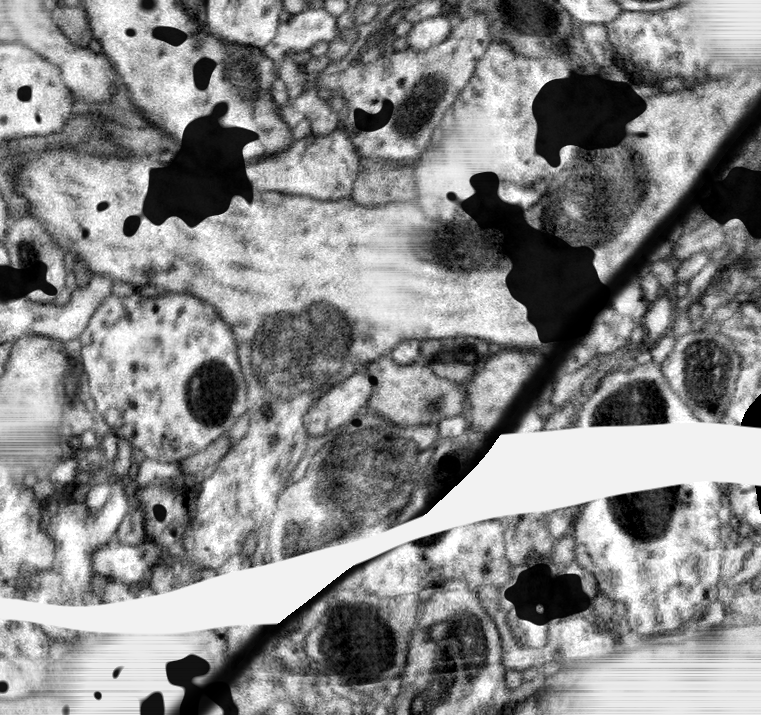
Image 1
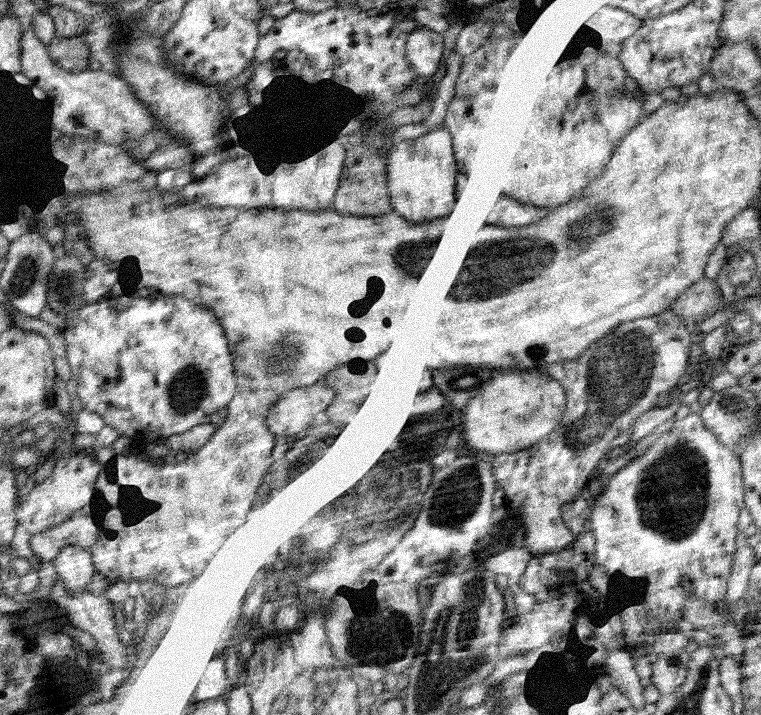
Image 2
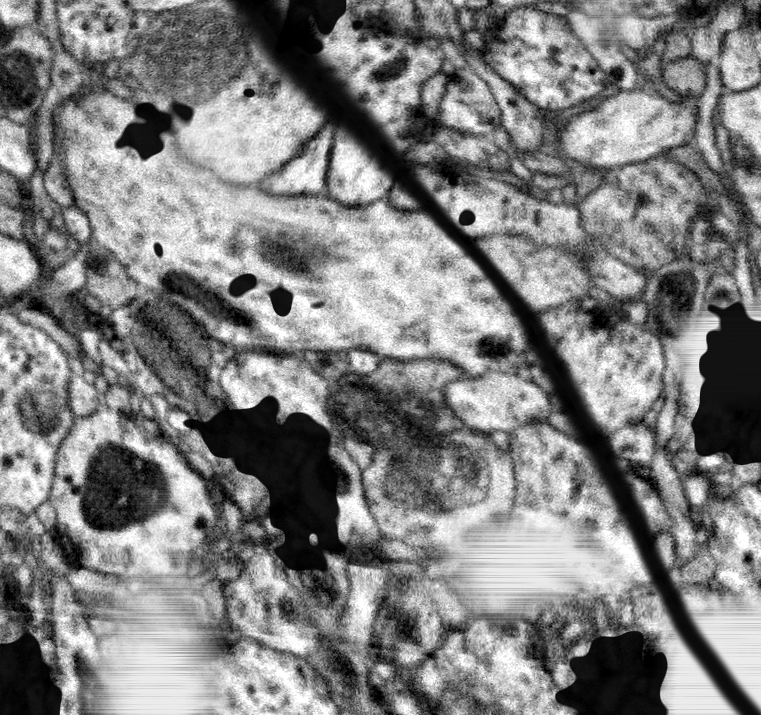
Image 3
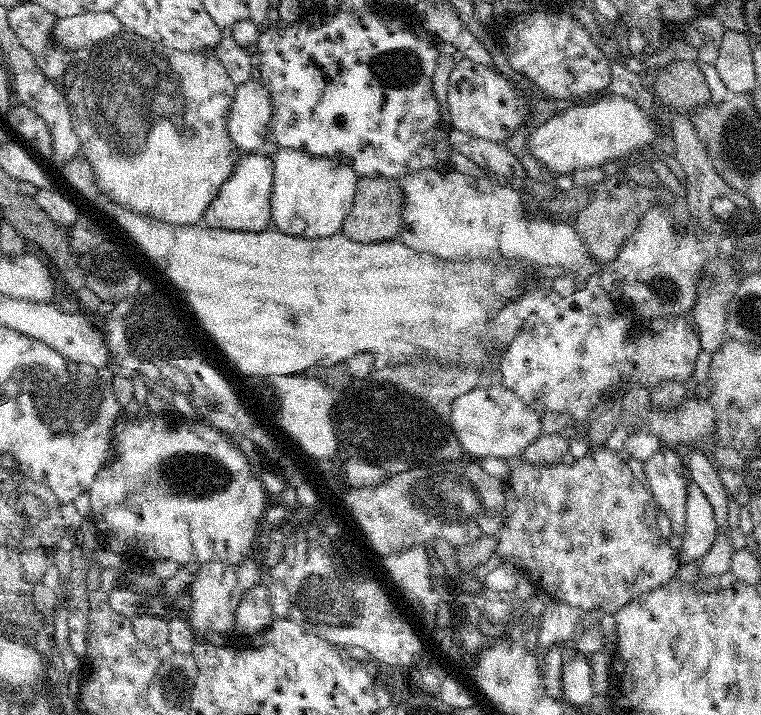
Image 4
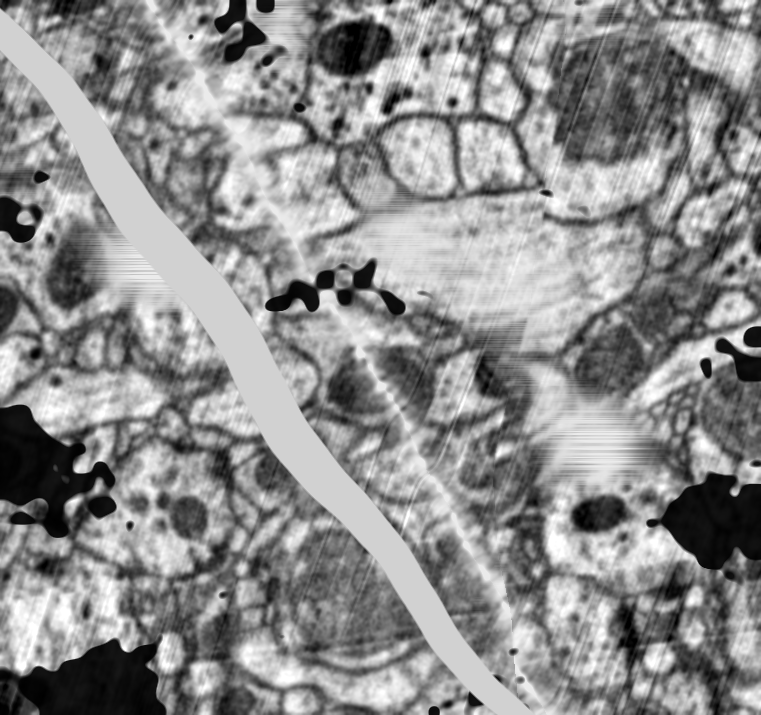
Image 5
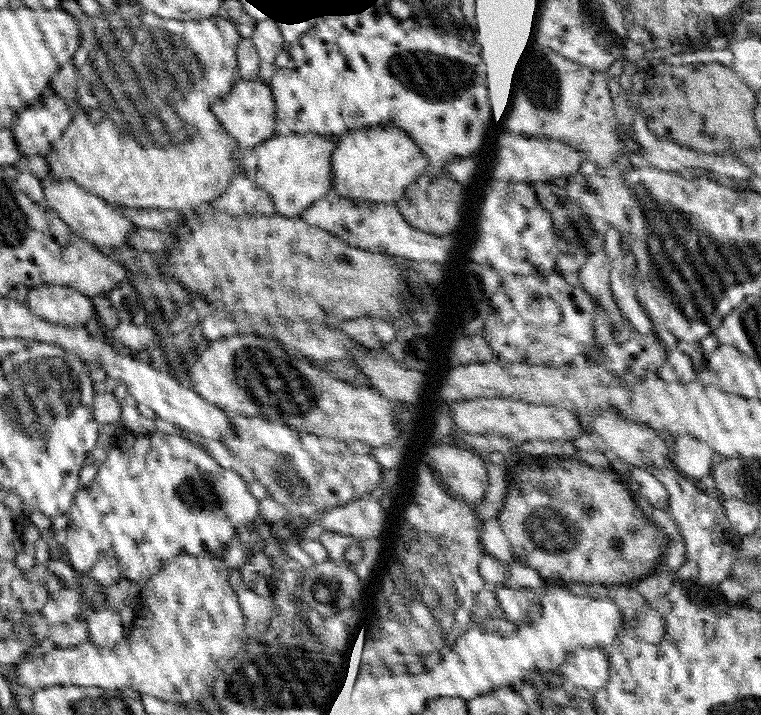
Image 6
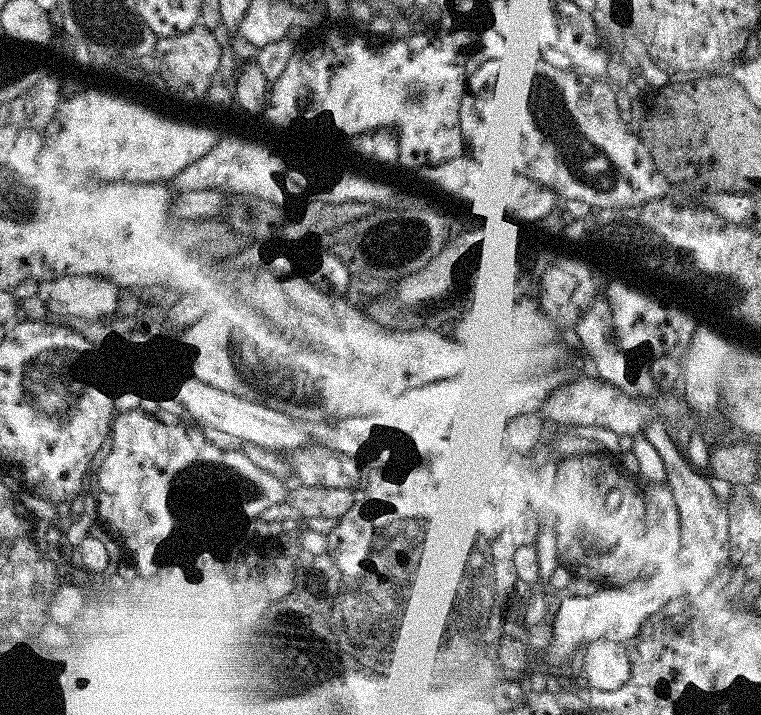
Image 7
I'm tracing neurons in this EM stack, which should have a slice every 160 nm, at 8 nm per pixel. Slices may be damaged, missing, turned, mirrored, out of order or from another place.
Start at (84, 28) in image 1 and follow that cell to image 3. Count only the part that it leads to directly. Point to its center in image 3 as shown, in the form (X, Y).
(686, 76)

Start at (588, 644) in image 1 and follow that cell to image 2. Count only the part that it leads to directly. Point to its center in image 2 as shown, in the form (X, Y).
(556, 599)

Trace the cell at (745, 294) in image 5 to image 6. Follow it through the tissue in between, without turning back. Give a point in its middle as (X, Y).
(62, 306)

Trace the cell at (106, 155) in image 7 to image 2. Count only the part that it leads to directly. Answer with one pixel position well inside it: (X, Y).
(552, 121)

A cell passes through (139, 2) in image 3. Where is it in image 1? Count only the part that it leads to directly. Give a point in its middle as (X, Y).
(586, 1)

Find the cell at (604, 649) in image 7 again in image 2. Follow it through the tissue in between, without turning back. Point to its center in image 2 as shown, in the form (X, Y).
(212, 680)

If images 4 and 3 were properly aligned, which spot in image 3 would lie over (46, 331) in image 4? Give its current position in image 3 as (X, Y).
(62, 331)

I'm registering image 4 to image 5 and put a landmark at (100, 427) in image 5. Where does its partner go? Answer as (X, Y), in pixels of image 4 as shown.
(650, 443)

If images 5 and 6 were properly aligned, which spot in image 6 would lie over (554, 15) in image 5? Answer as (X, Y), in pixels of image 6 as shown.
(204, 28)

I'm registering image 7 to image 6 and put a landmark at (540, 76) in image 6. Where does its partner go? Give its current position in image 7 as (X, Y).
(545, 99)

